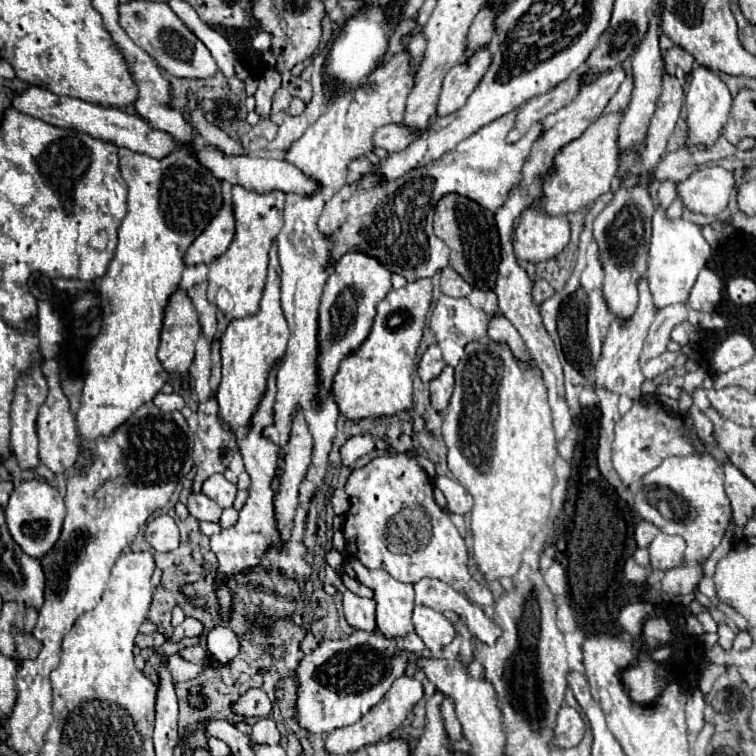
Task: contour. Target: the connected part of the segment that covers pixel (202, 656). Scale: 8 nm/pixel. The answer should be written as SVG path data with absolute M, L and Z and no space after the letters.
M201 646L185 648L185 650L181 650L179 654L181 654L185 660L189 660L189 662L201 664L203 668L207 668L207 666L211 666L211 668L223 668L223 666L225 666L225 664L221 664L221 662L213 662L213 664L209 664L209 652L207 652L207 648L201 648Z

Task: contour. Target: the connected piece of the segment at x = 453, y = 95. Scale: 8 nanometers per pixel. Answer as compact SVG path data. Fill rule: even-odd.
M481 48L467 62L459 62L457 66L453 66L443 80L443 90L437 104L437 116L447 116L463 108L469 94L479 84L479 78L483 78L483 74L487 72L489 64L491 64L491 52L489 48Z

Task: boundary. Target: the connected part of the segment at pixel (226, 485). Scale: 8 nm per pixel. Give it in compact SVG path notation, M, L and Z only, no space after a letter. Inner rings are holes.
M213 474L205 484L203 484L203 494L211 500L215 500L221 508L231 508L235 502L235 492L237 488L225 480L223 474Z

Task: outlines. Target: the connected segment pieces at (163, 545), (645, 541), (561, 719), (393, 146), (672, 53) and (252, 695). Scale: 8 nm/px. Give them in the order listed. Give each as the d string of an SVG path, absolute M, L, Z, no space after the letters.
M161 514L153 518L147 524L145 540L157 550L157 552L171 552L179 546L179 528L175 520L167 514Z
M641 520L637 524L637 528L635 528L635 542L637 542L639 548L647 548L657 534L659 534L659 528L657 526L653 526L651 522Z
M563 706L559 710L559 716L557 716L555 744L563 746L563 748L577 746L581 742L583 734L585 734L585 728L583 728L581 714L575 708L571 708L571 706Z
M389 124L389 126L375 130L373 144L379 148L385 148L387 152L399 152L399 150L405 150L413 142L415 136L419 136L419 134L407 134L407 130L403 130L403 126Z
M679 46L669 48L665 54L665 72L677 76L679 80L683 80L693 70L693 64L695 64L693 56Z
M251 688L243 696L239 696L237 702L231 704L231 710L243 718L253 718L253 716L261 718L261 716L271 714L271 700L267 698L267 694L263 690Z

